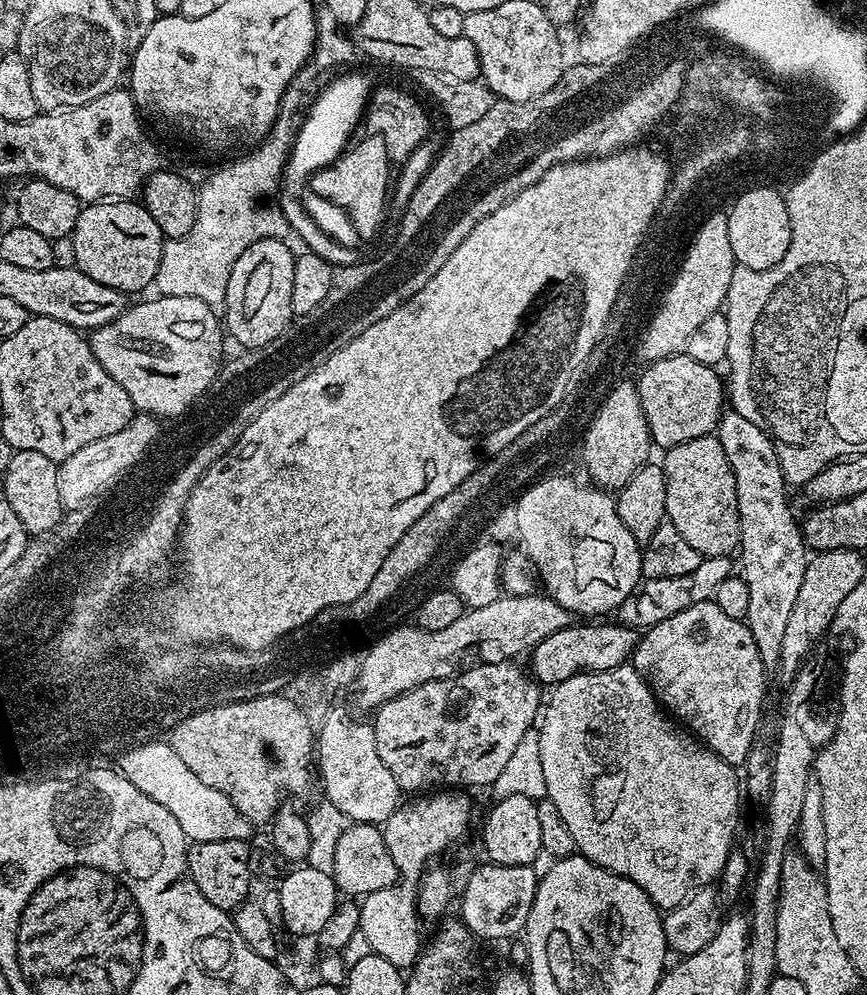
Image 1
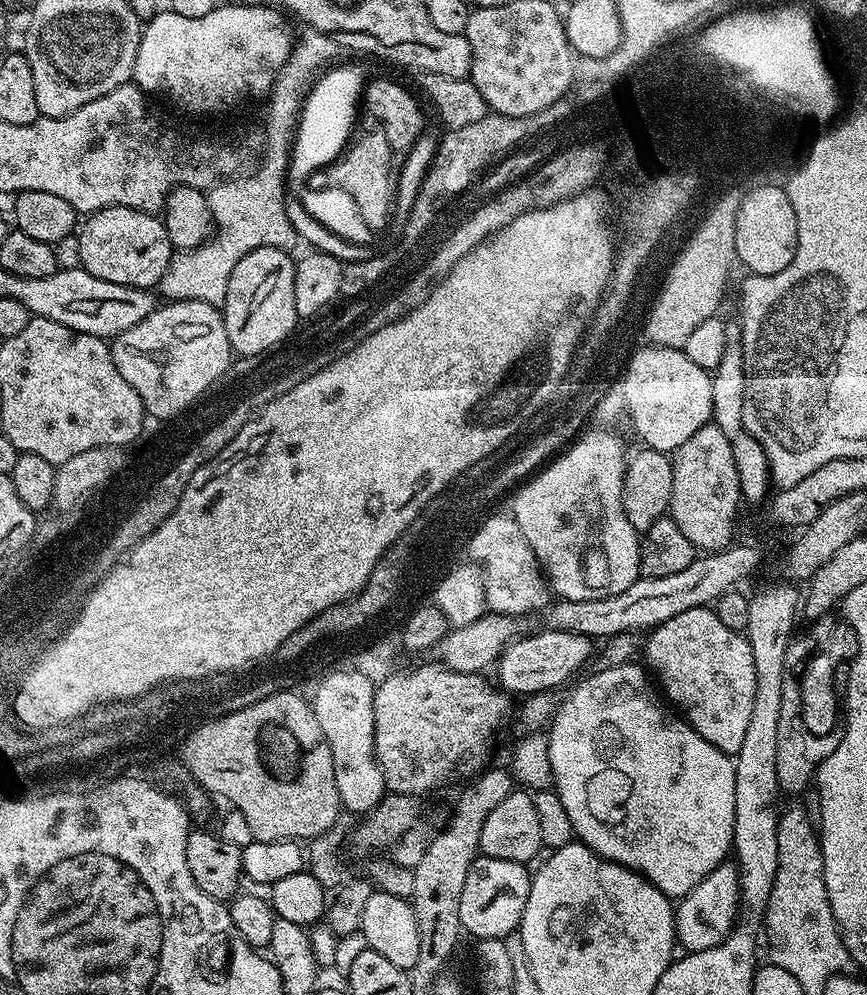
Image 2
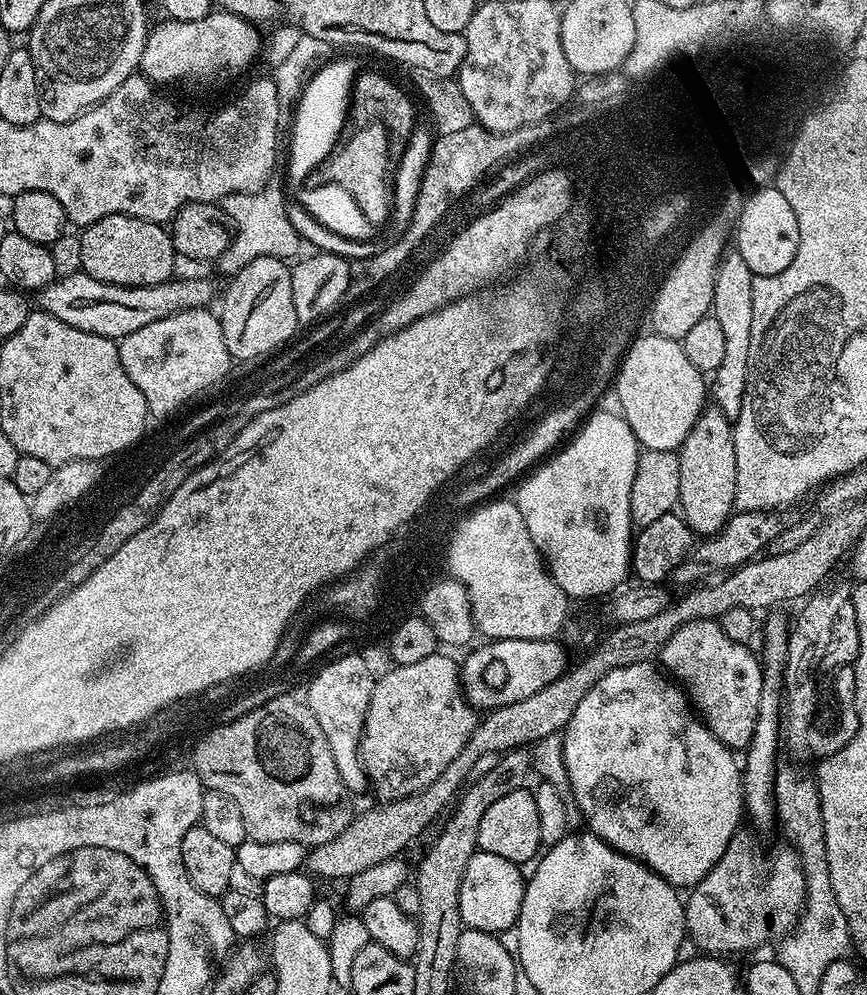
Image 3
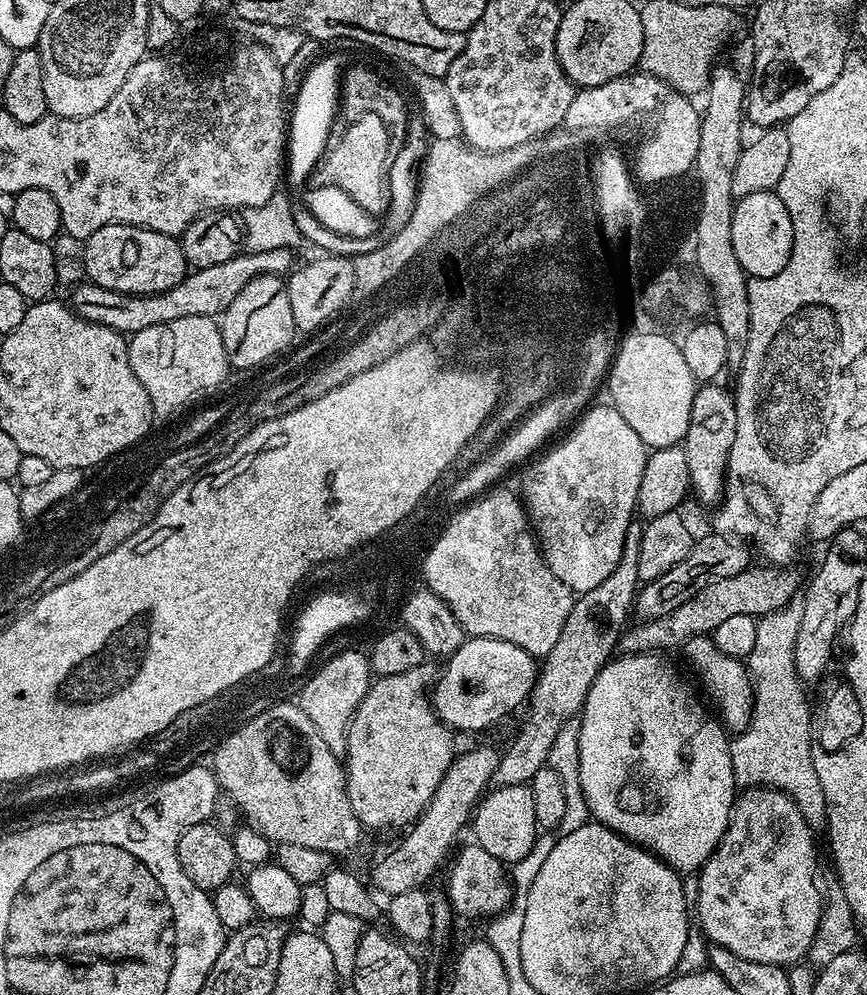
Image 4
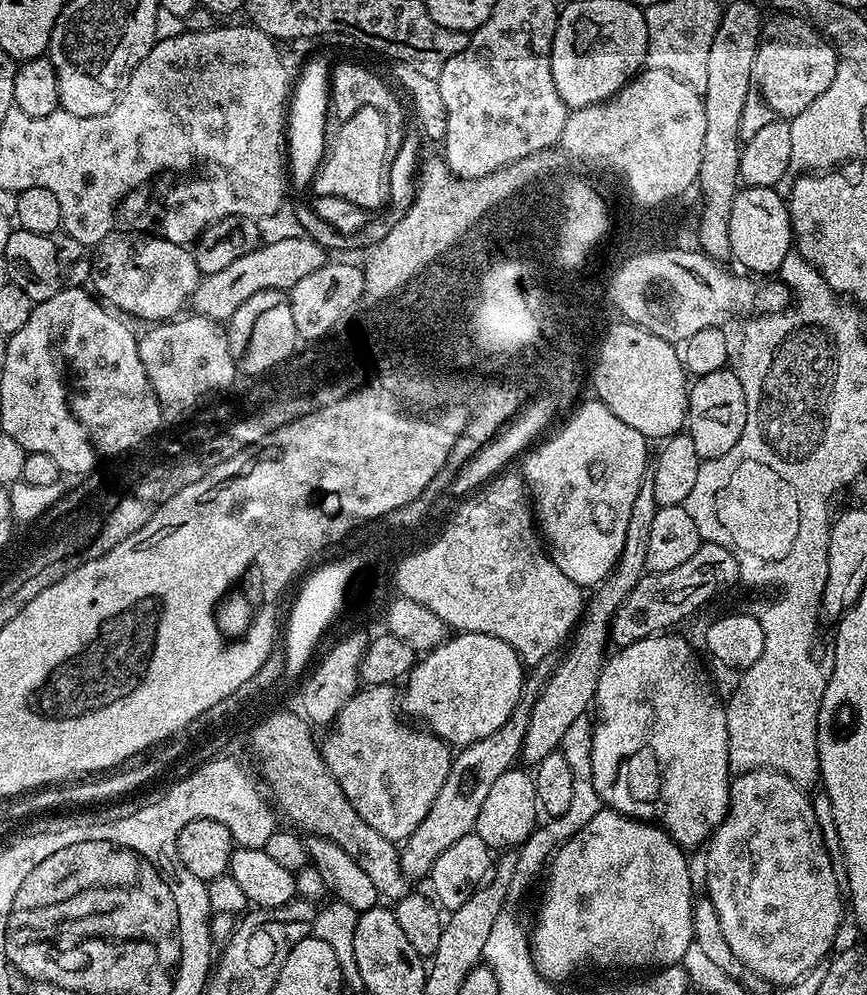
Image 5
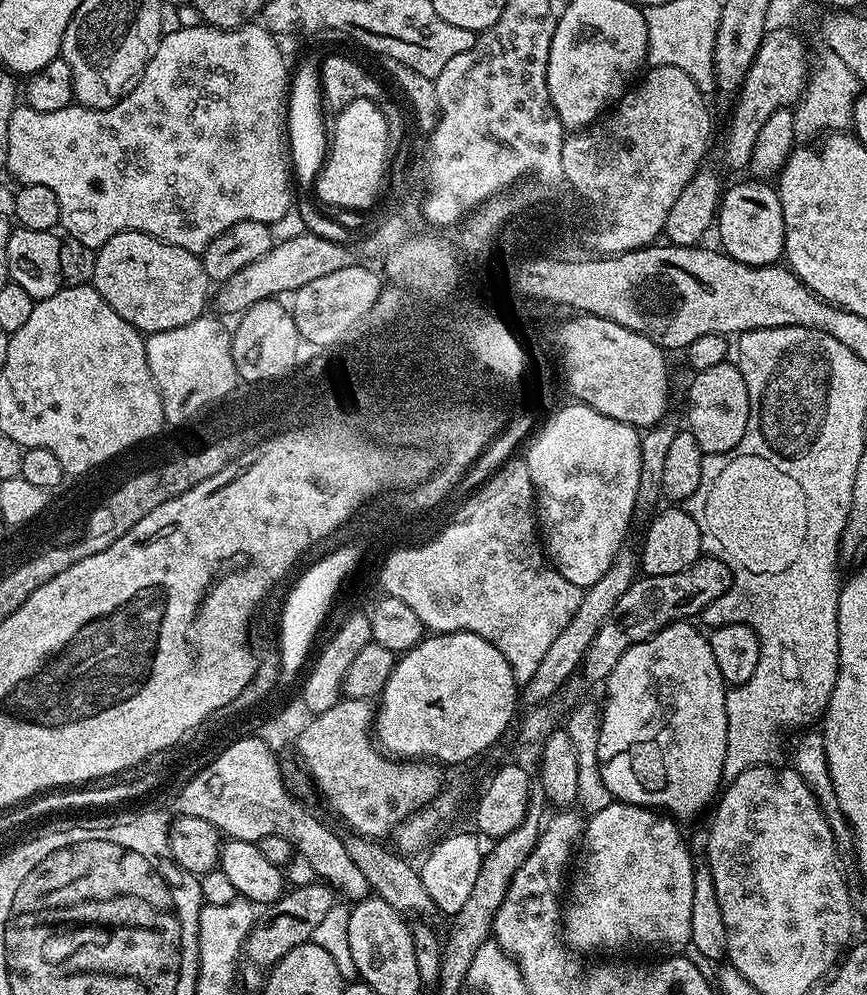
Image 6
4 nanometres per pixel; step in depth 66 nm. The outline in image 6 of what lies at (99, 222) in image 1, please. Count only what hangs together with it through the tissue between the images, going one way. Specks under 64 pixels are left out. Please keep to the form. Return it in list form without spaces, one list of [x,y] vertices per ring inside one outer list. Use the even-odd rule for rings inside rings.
[[[119,232],[114,234],[114,238],[110,238],[102,245],[101,248],[96,249],[96,261],[94,262],[94,278],[91,283],[98,295],[105,300],[112,309],[114,309],[119,316],[126,322],[130,322],[130,326],[134,326],[141,334],[151,334],[154,332],[161,332],[162,330],[178,330],[178,326],[186,326],[186,322],[194,322],[199,316],[205,315],[207,304],[210,304],[210,292],[208,296],[208,287],[210,281],[206,270],[204,269],[203,259],[197,253],[190,250],[182,250],[182,246],[174,246],[162,242],[158,238],[154,238],[145,232]]]

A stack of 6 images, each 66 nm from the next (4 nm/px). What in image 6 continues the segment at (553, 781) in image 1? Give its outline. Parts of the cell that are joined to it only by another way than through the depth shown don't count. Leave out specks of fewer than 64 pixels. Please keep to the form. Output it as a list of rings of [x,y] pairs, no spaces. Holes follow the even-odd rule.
[[[677,622],[667,624],[662,631],[654,634],[646,642],[638,642],[618,658],[614,670],[606,681],[608,697],[602,700],[602,715],[600,718],[600,733],[598,734],[598,762],[602,782],[606,782],[606,790],[619,803],[637,804],[640,808],[663,810],[673,817],[692,816],[700,812],[708,803],[711,805],[717,799],[724,780],[724,763],[726,762],[726,685],[718,670],[718,662],[714,662],[712,648],[708,645],[708,636],[700,633],[692,622]]]

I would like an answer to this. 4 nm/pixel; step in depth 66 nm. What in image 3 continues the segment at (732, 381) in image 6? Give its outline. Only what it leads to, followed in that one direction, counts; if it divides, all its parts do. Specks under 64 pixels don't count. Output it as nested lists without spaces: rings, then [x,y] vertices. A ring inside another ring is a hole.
[[[715,406],[705,407],[700,417],[694,422],[690,434],[680,443],[678,455],[682,470],[680,486],[679,511],[693,533],[700,538],[715,536],[724,528],[724,523],[733,515],[736,503],[736,455],[734,454],[734,438],[732,437],[733,421],[726,418],[724,412]]]

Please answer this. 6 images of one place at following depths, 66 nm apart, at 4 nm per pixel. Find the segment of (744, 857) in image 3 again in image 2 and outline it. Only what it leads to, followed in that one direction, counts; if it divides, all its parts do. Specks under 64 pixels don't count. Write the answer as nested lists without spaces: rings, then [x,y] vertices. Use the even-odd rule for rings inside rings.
[[[735,863],[720,864],[690,894],[679,897],[674,908],[676,914],[675,943],[684,947],[685,953],[698,950],[710,950],[710,946],[718,946],[732,933],[737,923],[736,916],[740,912],[740,870]]]

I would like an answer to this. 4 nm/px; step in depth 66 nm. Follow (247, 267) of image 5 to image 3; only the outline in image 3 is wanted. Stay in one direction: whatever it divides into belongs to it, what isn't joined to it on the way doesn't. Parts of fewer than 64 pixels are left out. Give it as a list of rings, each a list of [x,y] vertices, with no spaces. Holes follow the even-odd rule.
[[[81,270],[59,277],[40,289],[38,308],[46,314],[54,314],[54,318],[62,318],[66,326],[74,326],[78,330],[86,330],[90,334],[98,334],[119,342],[126,334],[134,334],[134,330],[142,330],[142,326],[150,326],[150,322],[170,318],[170,314],[208,308],[215,296],[217,299],[218,288],[216,292],[215,286],[200,276],[188,276],[185,280],[173,278],[165,284],[131,288],[102,282],[98,278],[87,276]]]

